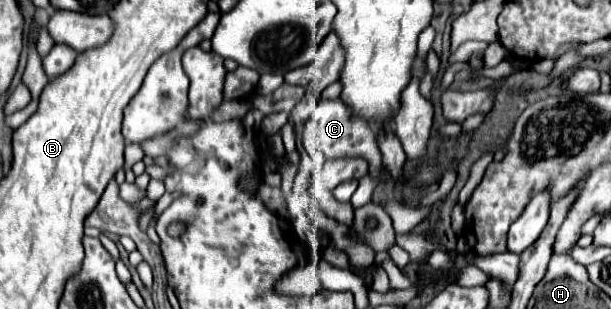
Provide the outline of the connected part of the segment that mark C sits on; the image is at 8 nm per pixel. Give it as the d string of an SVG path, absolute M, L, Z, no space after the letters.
M337 98L337 100L321 100L315 114L309 118L309 122L303 126L301 134L301 144L303 148L317 150L325 158L343 158L343 156L359 156L365 158L369 164L369 176L371 178L381 178L383 176L383 162L381 162L381 152L375 140L373 130L363 122L361 118L355 118L349 114L349 108Z

